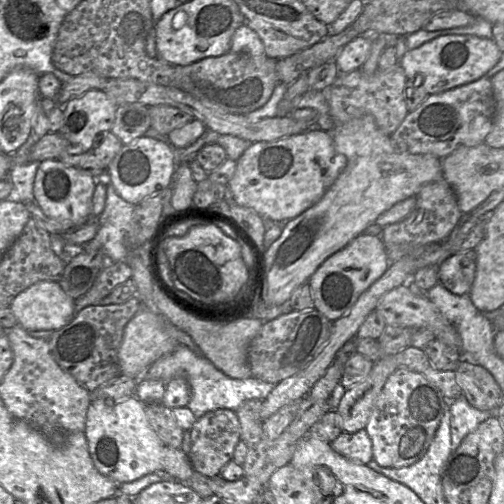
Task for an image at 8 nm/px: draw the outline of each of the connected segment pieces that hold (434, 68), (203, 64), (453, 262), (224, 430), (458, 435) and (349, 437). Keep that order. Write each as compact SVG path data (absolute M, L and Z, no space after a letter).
M464 34L443 35L418 48L408 50L398 65L404 70L408 82L417 77L425 91L434 95L483 77L497 64L502 53L493 39Z
M228 52L187 66L175 66L176 88L207 100L226 112L245 115L263 107L280 83L276 72L277 60L266 55Z
M476 251L452 255L438 267L439 283L451 293L469 295L476 275Z
M217 409L197 418L189 431L191 439L188 459L194 470L213 478L220 474L225 465L232 460L235 448L241 440L241 426L236 411Z
M464 395L451 401L450 411L451 449L453 452L481 423L490 418L497 417L497 410L479 410L471 406Z
M366 429L355 433L342 432L330 444L336 452L354 462L366 465L373 459L372 440Z

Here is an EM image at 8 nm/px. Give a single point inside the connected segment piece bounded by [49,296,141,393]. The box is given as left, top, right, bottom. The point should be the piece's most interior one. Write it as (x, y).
(87, 348)

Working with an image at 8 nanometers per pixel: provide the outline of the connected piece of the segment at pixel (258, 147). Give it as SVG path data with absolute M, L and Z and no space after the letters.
M318 128L272 142L254 142L237 160L236 171L227 184L229 198L238 205L255 210L263 219L287 222L317 204L346 165L347 158L335 149L332 134Z

